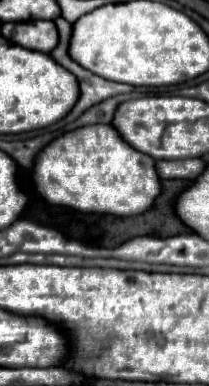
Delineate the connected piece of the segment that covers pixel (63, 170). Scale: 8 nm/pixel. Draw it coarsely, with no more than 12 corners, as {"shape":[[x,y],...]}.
{"shape":[[112,124],[38,154],[48,204],[138,216],[162,192],[156,160]]}

